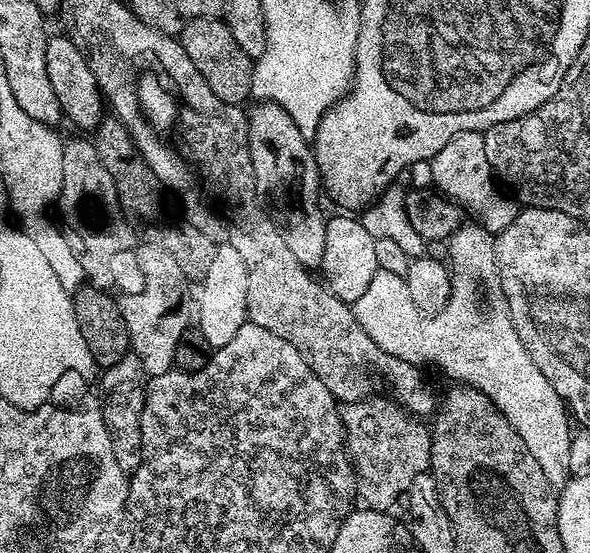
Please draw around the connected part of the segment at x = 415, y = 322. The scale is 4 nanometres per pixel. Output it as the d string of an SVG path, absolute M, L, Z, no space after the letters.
M462 223L447 239L448 260L455 272L452 274L453 290L449 302L434 317L412 315L407 295L407 283L400 272L392 273L385 267L377 273L359 299L351 302L351 308L359 327L367 331L371 343L395 359L403 359L418 367L424 361L434 361L454 382L474 385L483 395L495 403L495 407L519 431L527 451L539 463L547 483L560 487L569 480L569 456L573 453L573 437L569 434L571 417L562 397L547 383L547 375L535 367L515 323L509 318L509 308L500 284L492 283L485 289L485 302L481 305L481 293L473 277L493 281L494 234L478 223Z

